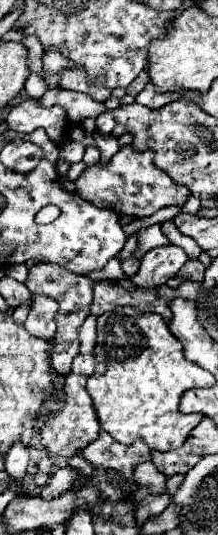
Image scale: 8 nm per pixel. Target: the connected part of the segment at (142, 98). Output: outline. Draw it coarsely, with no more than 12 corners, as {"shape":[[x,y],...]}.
{"shape":[[150,84],[136,96],[138,104],[162,108],[176,94],[160,94]]}

